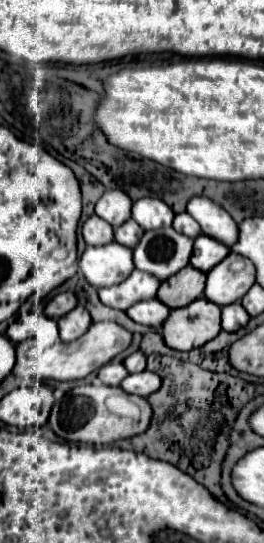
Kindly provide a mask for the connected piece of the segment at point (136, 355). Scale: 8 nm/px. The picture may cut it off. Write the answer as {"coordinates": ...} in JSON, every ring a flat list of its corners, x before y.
{"coordinates":[[134,351,132,355,128,355,124,359,124,365,130,373,136,373,136,371,144,371,146,369,146,355,142,351]]}

